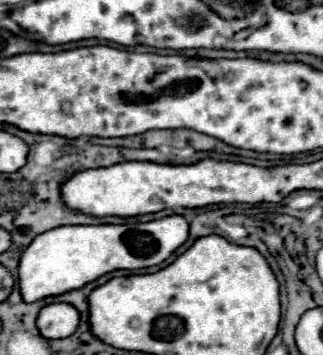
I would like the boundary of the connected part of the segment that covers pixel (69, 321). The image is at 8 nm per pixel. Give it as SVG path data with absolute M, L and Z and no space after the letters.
M47 304L37 316L37 330L43 338L67 338L79 326L79 312L71 304Z

